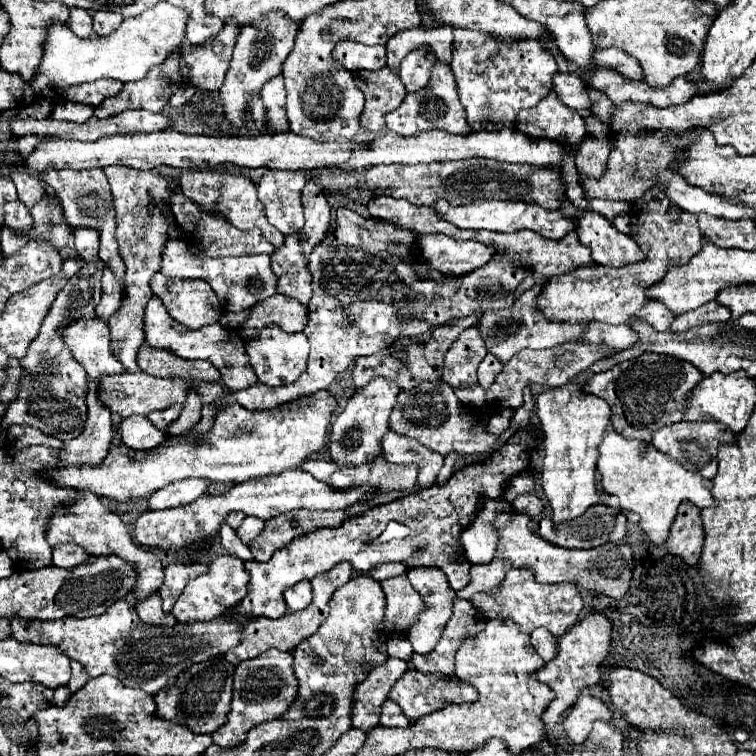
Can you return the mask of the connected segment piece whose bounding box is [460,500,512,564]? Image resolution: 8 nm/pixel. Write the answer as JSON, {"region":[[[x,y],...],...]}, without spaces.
{"region":[[[488,500],[478,518],[474,520],[474,524],[462,530],[460,536],[462,550],[466,552],[466,560],[470,560],[470,564],[488,564],[494,558],[498,536],[492,528],[492,520],[496,512],[510,512],[510,510],[512,508],[506,502]]]}

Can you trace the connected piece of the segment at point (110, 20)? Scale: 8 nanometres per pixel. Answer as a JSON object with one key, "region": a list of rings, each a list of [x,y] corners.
{"region":[[[96,12],[94,14],[94,34],[98,36],[106,36],[110,32],[114,32],[114,28],[118,28],[118,24],[122,24],[122,16],[114,14],[114,12]]]}

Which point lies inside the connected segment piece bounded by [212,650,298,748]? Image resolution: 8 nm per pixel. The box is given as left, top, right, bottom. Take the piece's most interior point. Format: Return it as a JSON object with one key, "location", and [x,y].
{"location":[264,687]}

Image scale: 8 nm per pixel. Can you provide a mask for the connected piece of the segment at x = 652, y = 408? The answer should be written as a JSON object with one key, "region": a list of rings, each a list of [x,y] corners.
{"region":[[[642,354],[636,360],[622,362],[612,370],[596,374],[586,382],[584,390],[596,396],[602,396],[612,408],[612,426],[624,438],[636,438],[650,442],[652,432],[662,426],[682,420],[686,408],[686,394],[702,380],[698,368],[690,362],[660,356],[660,354]]]}

